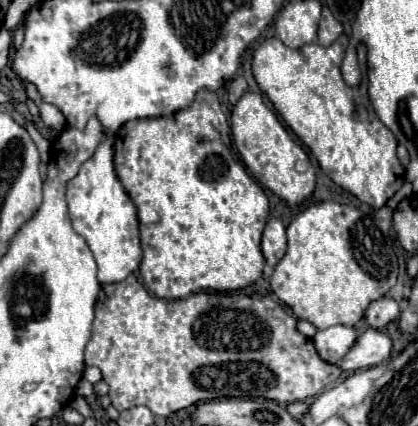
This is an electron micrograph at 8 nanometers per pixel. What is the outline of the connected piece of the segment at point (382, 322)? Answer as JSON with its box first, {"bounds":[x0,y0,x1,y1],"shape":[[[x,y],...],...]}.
{"bounds":[365,297,399,329],"shape":[[[381,297],[377,301],[371,301],[367,311],[365,311],[365,321],[369,327],[373,329],[383,329],[387,327],[389,323],[393,323],[397,317],[399,317],[399,303],[395,299],[387,299],[387,297]]]}

